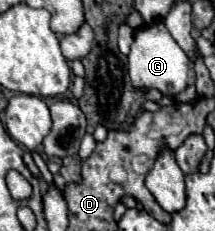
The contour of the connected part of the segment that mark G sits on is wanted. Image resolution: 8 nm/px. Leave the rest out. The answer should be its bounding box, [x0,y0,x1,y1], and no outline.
[129,22,195,96]

